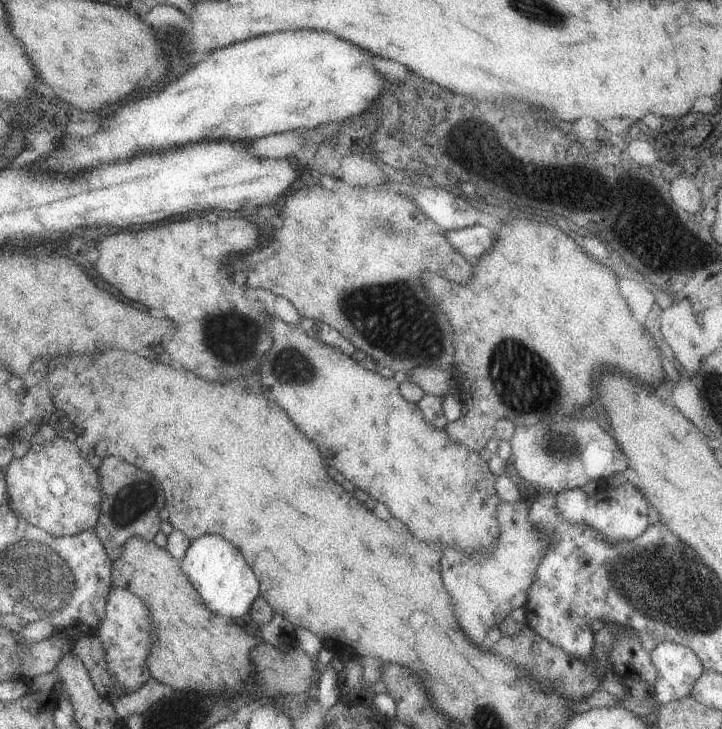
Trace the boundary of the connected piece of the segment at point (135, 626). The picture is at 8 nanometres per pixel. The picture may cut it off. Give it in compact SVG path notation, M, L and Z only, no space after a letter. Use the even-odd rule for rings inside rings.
M111 585L107 594L107 602L105 602L105 618L101 620L96 635L105 652L107 670L111 678L115 680L115 684L121 688L123 695L139 690L151 678L145 658L153 644L151 620L149 620L149 612L143 602L131 590Z

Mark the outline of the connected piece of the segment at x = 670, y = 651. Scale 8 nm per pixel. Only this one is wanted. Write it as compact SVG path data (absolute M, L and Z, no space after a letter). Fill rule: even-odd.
M660 642L648 653L657 671L657 680L650 691L655 704L689 697L693 682L704 671L693 651L672 642Z

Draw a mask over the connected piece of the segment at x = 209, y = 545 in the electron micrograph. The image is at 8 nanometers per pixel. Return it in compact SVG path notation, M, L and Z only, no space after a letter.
M205 534L199 538L190 541L189 548L185 551L183 558L178 562L183 574L191 583L201 600L201 604L217 616L225 616L227 618L237 618L243 616L250 609L251 603L259 596L259 582L251 567L247 564L243 555L233 548L227 540L223 540L221 536L209 536Z

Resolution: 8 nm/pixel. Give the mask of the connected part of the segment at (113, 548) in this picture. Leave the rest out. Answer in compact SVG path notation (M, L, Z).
M103 457L96 468L96 473L101 488L101 510L93 532L99 538L107 556L114 561L121 556L123 544L128 538L139 537L146 541L153 540L153 536L159 531L158 514L165 508L164 490L149 474L137 470L135 466L127 464L121 458Z

